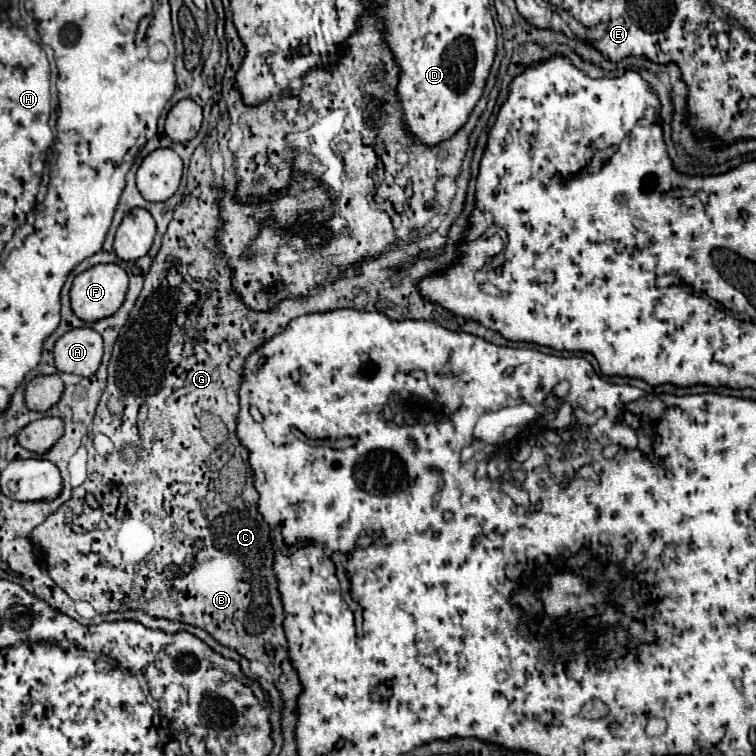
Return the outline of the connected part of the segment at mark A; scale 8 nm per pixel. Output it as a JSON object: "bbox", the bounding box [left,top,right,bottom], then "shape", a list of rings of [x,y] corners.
{"bbox":[54,328,102,376],"shape":[[[76,328],[66,332],[54,344],[54,362],[58,372],[92,376],[102,362],[102,336],[92,328]]]}

